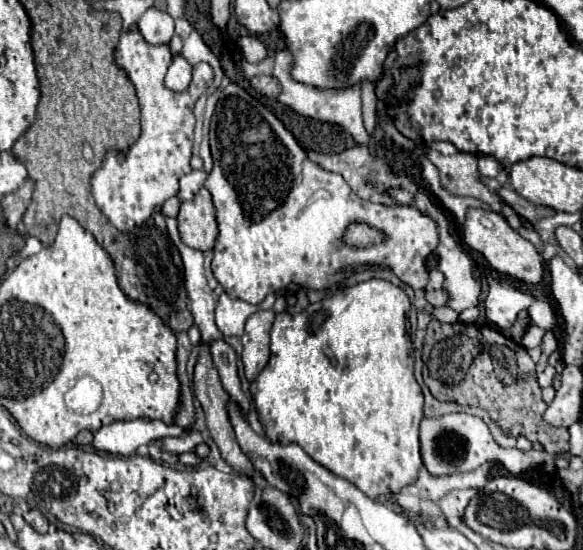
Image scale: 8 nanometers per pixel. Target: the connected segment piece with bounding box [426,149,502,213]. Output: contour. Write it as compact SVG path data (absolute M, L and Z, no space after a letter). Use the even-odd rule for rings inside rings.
M434 149L426 151L426 157L434 163L434 167L440 173L442 185L452 195L478 197L484 203L488 203L494 211L502 213L502 199L498 193L490 193L482 183L478 175L478 163L474 155L442 155Z

